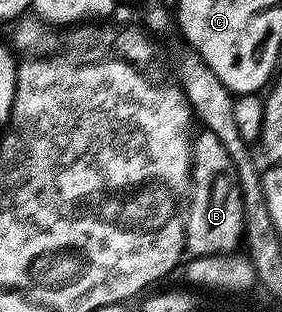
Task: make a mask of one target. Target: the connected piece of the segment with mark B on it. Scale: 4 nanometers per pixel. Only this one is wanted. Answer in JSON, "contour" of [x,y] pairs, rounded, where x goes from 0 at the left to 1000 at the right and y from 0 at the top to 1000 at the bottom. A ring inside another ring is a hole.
{"contour":[[[706,413],[684,433],[681,465],[674,657],[660,663],[660,801],[695,827],[840,804],[865,776],[865,667],[837,538],[823,538],[823,513],[809,513],[794,462],[780,462],[752,423]]]}

